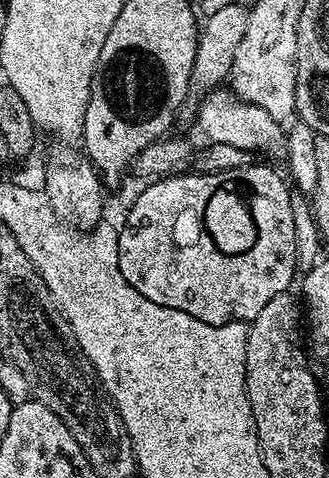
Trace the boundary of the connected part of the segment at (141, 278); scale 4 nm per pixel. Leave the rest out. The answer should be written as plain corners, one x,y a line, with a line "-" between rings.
259,167
169,175
148,183
148,188
132,202
127,225
118,229
119,269
125,282
137,294
145,294
149,302
193,314
201,322
255,320
272,298
292,287
291,279
297,276
292,189
273,169

